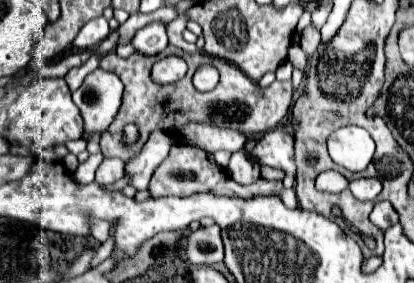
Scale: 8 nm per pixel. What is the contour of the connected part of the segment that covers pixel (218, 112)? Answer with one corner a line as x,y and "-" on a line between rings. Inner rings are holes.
167,46
157,56
131,54
127,58
119,58
115,52
109,52
101,58
99,68
115,72
124,86
119,114
113,120
111,128
105,132
105,142
101,142
105,158
117,156
123,162
129,162
133,156
137,156
141,152
143,142
149,138
151,132
161,130
161,132
171,132
171,134
177,132
179,134
189,122
201,122
201,124
211,124
211,126
219,126
219,128
231,128
231,130
237,130
237,132
245,134
247,138
253,138
253,136
261,136
267,130
273,130
285,118
285,114
291,106
291,100
293,100
291,82
273,82
267,88
259,88
257,82
253,82
241,70
237,70
233,64
229,64
221,58
201,54
201,52
197,52
197,54
181,52
181,58
187,62
188,66
187,74
181,82
175,82
175,84
169,84
169,86
155,84
151,79
153,62
149,62
149,60
157,62
157,60
169,56
169,54
175,54
175,50
179,50
179,48
-
203,64
213,64
219,70
219,84
211,92
199,92
191,84
191,78
195,74
195,70
-
127,122
137,122
139,132
141,132
139,142
131,148
121,146
121,136
123,136
121,130

